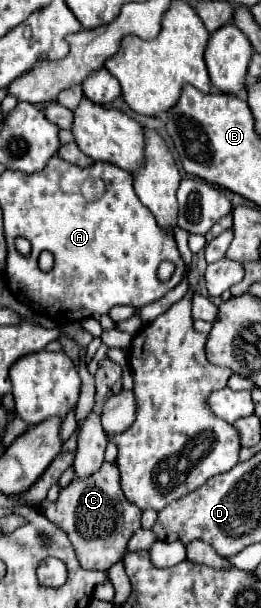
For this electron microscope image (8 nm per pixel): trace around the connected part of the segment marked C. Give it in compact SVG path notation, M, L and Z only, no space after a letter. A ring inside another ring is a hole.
M103 461L101 469L89 477L75 477L55 503L45 503L45 515L71 539L77 559L83 569L107 571L113 563L123 559L127 541L141 527L141 509L127 501L119 487L119 469L115 463Z

